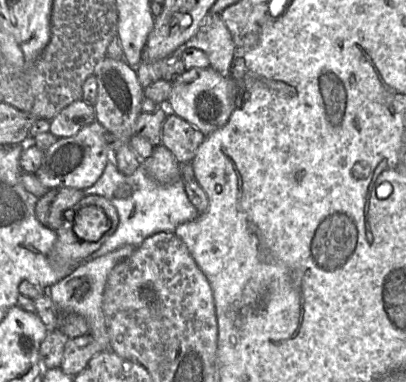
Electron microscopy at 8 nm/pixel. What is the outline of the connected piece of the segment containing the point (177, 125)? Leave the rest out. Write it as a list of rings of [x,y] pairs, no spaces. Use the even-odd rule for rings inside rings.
[[[169,113],[162,128],[162,145],[181,164],[191,163],[205,135],[183,118]]]

